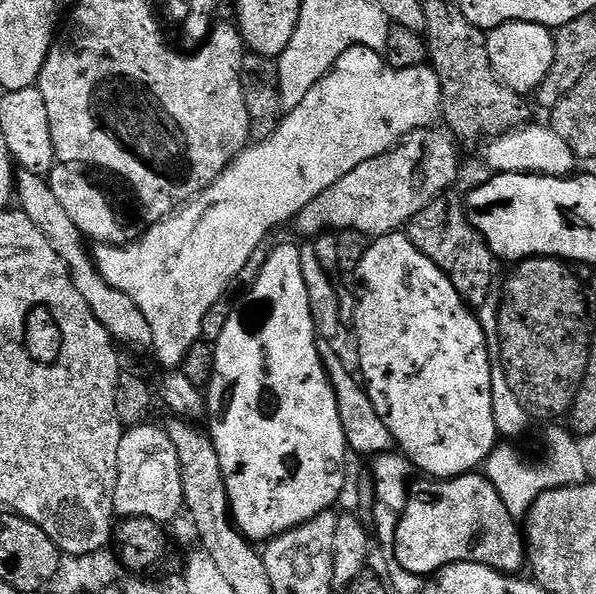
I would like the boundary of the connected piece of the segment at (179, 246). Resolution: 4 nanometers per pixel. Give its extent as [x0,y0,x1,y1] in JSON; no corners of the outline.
[92,48,442,365]

